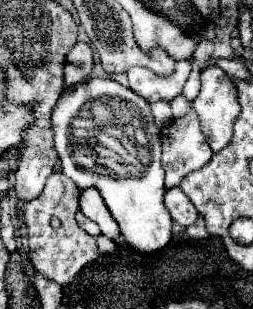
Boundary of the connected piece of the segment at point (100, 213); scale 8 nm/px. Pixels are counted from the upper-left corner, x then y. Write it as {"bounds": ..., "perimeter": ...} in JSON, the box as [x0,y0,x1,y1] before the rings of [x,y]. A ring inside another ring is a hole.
{"bounds":[79,187,119,239],"perimeter":[[[89,187],[85,191],[81,191],[79,195],[79,209],[85,217],[89,217],[91,221],[95,221],[101,227],[101,233],[109,239],[115,239],[119,235],[119,225],[117,221],[111,217],[107,205],[103,203],[103,197],[99,195],[97,189]]]}

